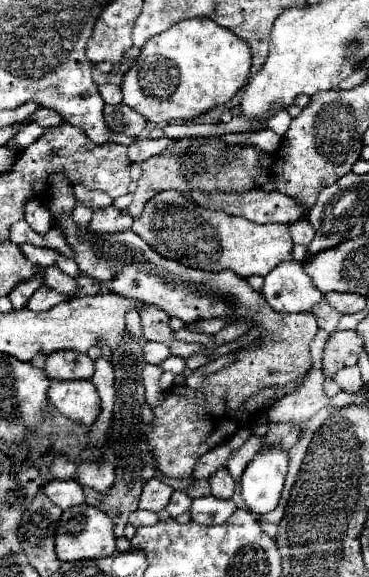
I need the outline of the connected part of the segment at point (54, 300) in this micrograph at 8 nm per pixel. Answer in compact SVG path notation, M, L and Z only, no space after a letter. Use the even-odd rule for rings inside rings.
M41 285L41 287L29 297L29 301L27 301L25 307L27 307L29 311L47 311L47 309L55 307L55 305L61 303L61 301L65 301L65 295L53 291L53 289L45 287L45 285Z

